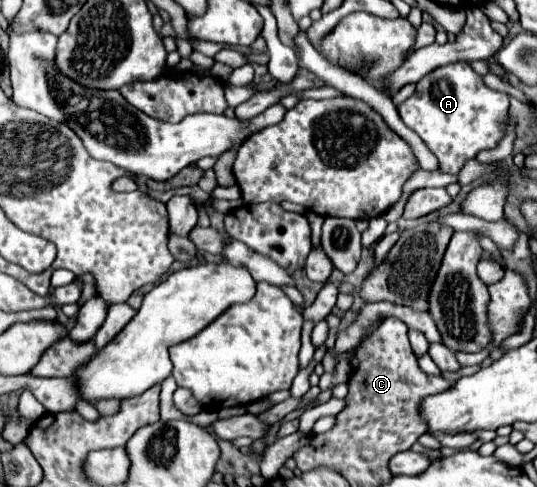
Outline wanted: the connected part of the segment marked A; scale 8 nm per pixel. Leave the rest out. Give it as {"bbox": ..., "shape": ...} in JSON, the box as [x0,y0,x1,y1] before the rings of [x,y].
{"bbox":[398,63,508,173],"shape":[[[452,63],[446,67],[438,67],[436,71],[426,75],[426,79],[420,79],[416,85],[416,93],[398,105],[398,113],[406,127],[418,133],[420,139],[430,147],[430,151],[440,161],[440,169],[446,173],[458,173],[462,169],[462,163],[474,159],[480,149],[496,147],[502,139],[504,129],[500,123],[508,113],[508,95],[504,91],[490,89],[468,63]]]}

